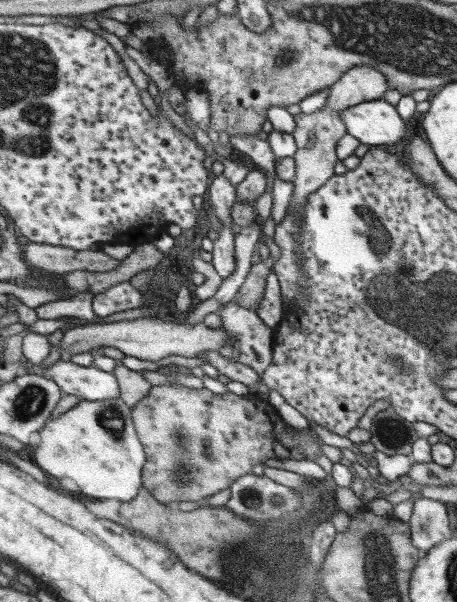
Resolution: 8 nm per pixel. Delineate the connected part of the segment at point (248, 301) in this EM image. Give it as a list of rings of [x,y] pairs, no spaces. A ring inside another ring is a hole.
[[[269,254],[266,260],[255,264],[249,272],[249,277],[234,297],[236,304],[241,307],[252,309],[252,307],[261,300],[261,296],[265,293],[267,287],[267,277],[274,273],[274,260]]]

